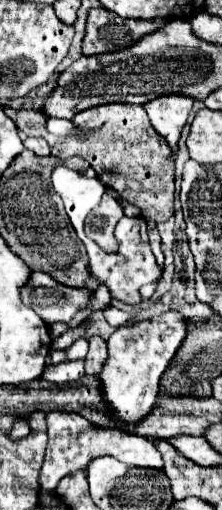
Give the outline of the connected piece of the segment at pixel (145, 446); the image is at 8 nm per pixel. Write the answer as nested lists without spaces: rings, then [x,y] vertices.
[[[48,412],[46,426],[48,426],[48,448],[46,448],[44,464],[40,470],[40,486],[44,490],[54,490],[60,478],[66,478],[68,474],[74,474],[76,470],[84,470],[88,462],[96,456],[112,456],[116,460],[124,460],[130,466],[144,466],[144,468],[156,468],[156,470],[162,468],[162,456],[150,438],[136,436],[124,430],[106,430],[106,428],[92,426],[84,416],[74,412],[72,414]]]

